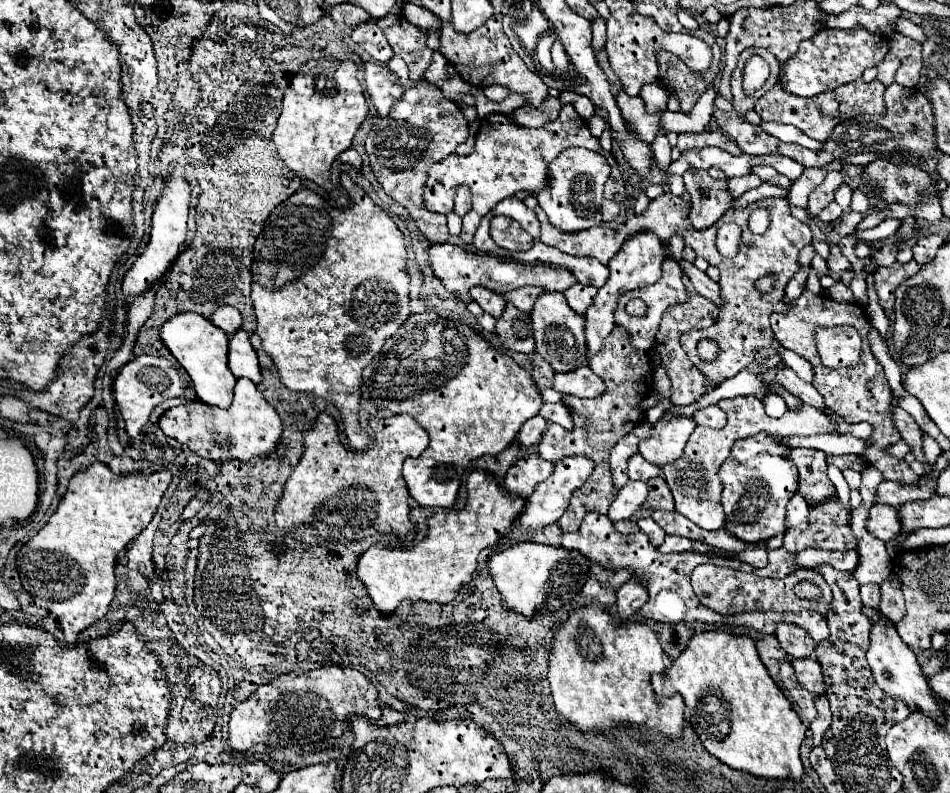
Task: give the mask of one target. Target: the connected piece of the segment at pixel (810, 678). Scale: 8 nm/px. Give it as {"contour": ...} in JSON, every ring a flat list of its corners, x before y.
{"contour":[[805,658,805,660,795,660,791,662,795,676,799,680,799,684,809,690,815,698,825,694,825,678,823,678,823,670,819,666,817,660,813,658]]}

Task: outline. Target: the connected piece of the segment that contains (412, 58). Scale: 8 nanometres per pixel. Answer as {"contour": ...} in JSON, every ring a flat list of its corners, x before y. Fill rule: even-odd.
{"contour":[[387,14,379,20,379,28,387,36,393,52,401,56,409,66,409,78,419,82,425,68,431,62,431,50,427,48,427,34,405,20,405,16]]}

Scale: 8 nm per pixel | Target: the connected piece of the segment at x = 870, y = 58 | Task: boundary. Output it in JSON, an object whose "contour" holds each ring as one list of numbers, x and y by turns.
{"contour":[[863,28,851,30,821,30,811,40,799,46,799,52,785,62,783,86,797,96,815,96,819,92,835,90,837,86,857,80,865,68,877,66,889,52,889,42,885,36,871,34]]}

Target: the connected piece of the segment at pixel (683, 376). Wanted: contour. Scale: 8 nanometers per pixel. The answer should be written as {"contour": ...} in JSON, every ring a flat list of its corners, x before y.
{"contour":[[683,276,683,284,687,286,691,298,689,302,685,304,679,304,679,306,671,306,663,318,661,318,661,324,659,324,659,330,657,330,657,340,655,340,655,348,659,350,661,354,661,362,667,366,667,372,669,372,669,378,671,378,671,404,691,404,695,402,701,394,709,392,711,386,705,384,705,378,703,374,693,366,693,362,689,362,689,356,681,350,681,344,679,344,679,336,687,330,693,329,706,329,717,320,717,306,707,300,705,296,697,294,697,290,693,288,691,280,687,276]]}

